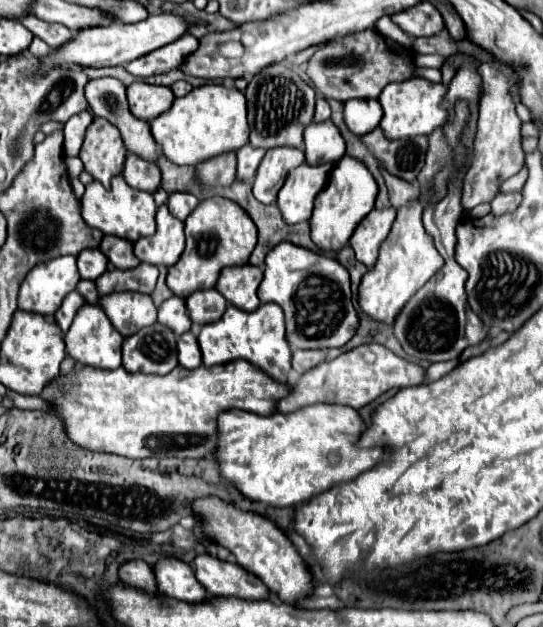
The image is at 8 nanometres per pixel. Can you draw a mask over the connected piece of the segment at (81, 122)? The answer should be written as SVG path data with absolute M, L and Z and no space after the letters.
M79 112L65 124L65 156L77 156L81 150L81 142L85 136L87 126L93 122L89 112Z

